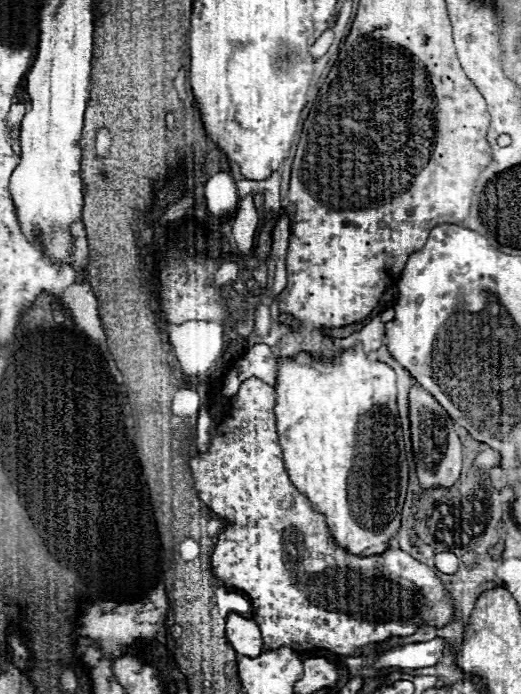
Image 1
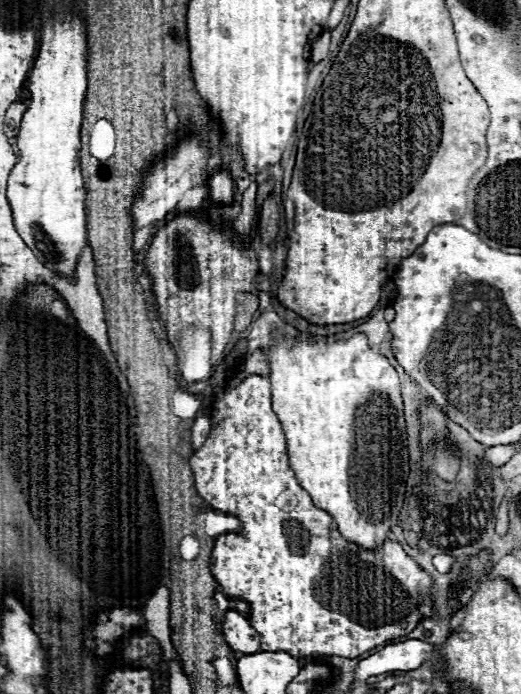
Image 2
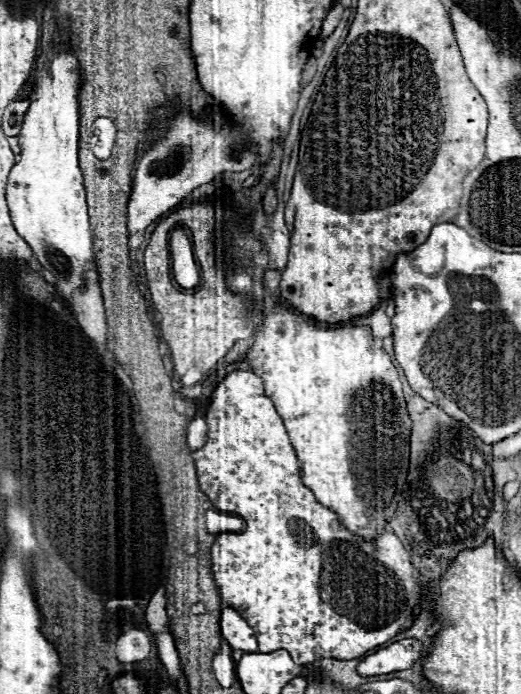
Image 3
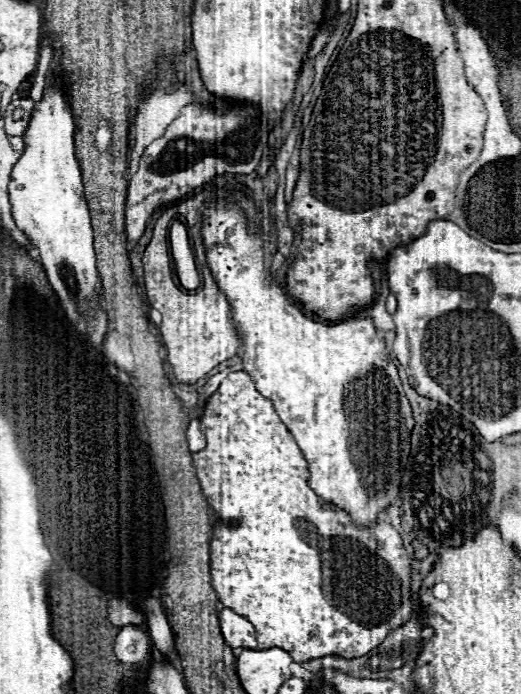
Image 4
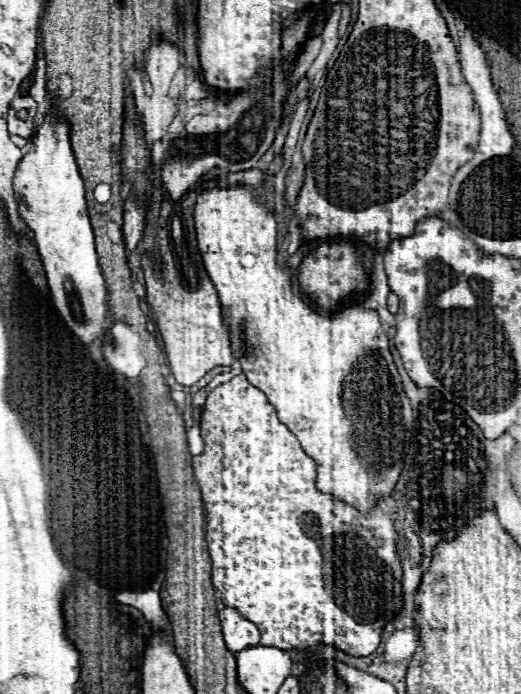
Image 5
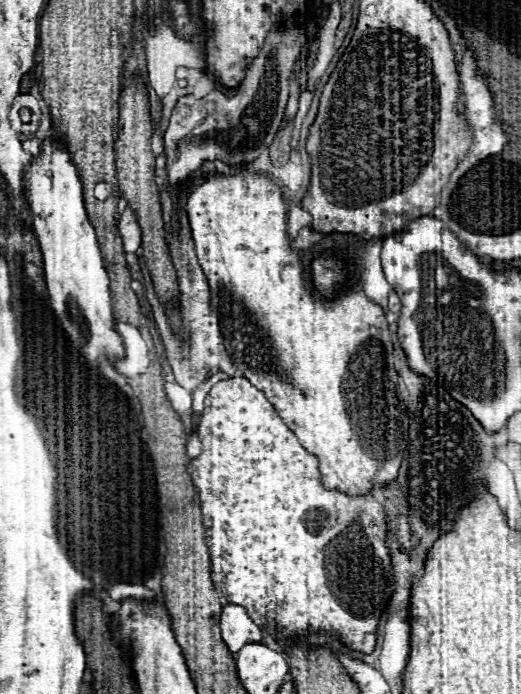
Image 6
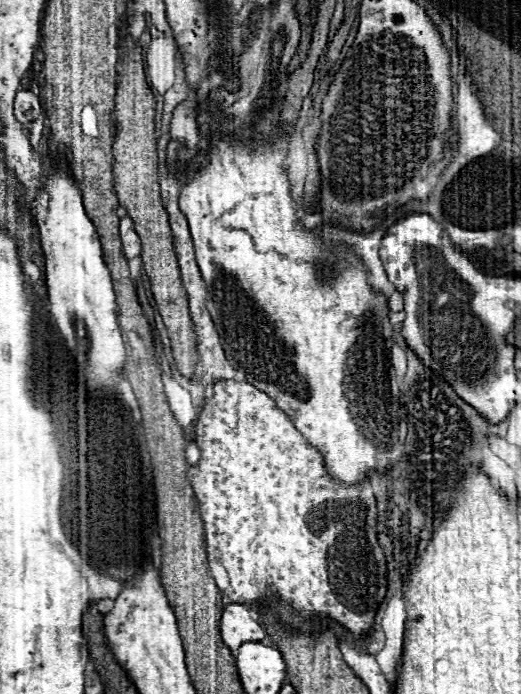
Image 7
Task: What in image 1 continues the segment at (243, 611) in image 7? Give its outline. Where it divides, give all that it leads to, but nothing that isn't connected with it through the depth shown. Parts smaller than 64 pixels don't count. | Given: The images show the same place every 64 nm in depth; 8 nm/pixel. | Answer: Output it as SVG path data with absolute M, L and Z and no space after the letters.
M236 612L228 614L226 638L232 644L232 648L242 656L256 658L258 654L264 652L264 642L262 642L262 636L260 636L256 622L248 620Z

